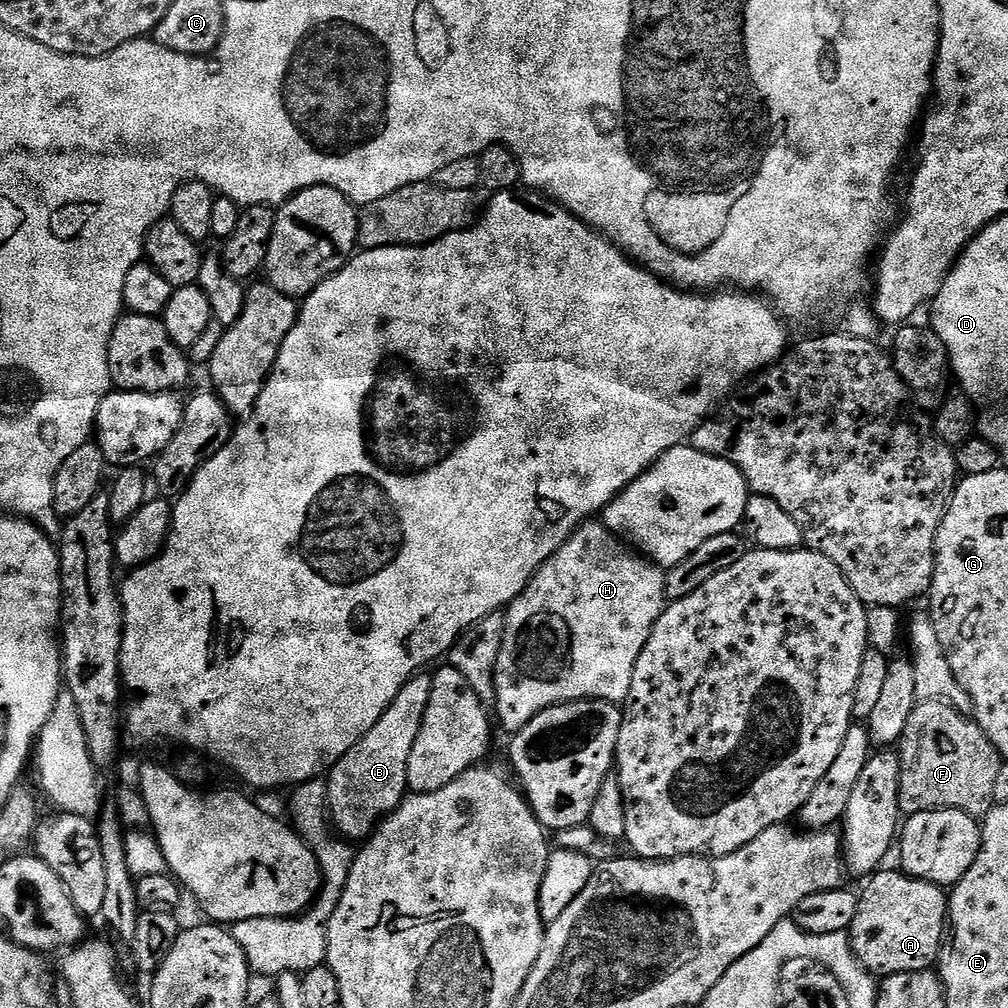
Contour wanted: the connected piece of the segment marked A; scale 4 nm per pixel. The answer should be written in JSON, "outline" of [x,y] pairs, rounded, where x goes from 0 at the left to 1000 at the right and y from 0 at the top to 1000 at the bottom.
{"outline":[[[874,863],[858,876],[862,877],[852,886],[851,907],[843,922],[845,945],[869,970],[922,963],[933,951],[941,920],[941,886],[932,877],[888,864]]]}

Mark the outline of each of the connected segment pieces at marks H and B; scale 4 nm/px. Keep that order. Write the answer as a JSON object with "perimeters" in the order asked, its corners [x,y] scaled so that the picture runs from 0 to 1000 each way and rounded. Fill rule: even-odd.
{"perimeters":[[[[598,519],[576,520],[502,604],[500,636],[492,662],[490,710],[494,718],[496,713],[504,728],[511,728],[538,704],[566,694],[600,694],[618,699],[625,688],[633,649],[637,649],[661,602],[660,570],[660,564],[632,550]]],[[[424,666],[414,667],[399,685],[395,685],[395,692],[383,700],[383,708],[371,716],[363,732],[347,740],[347,744],[343,744],[341,751],[324,767],[324,807],[328,820],[340,832],[346,835],[364,833],[374,817],[406,789],[407,744],[411,744],[415,724],[419,724],[419,712],[423,700],[427,700],[428,684],[429,671]]]]}

